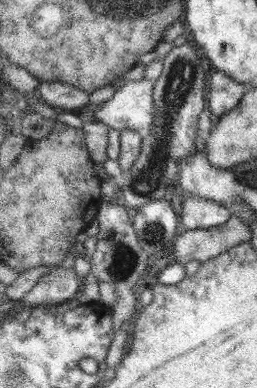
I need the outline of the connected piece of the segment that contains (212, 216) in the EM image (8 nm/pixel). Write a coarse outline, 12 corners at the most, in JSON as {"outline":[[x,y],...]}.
{"outline":[[187,195],[182,224],[188,230],[221,226],[229,207]]}

